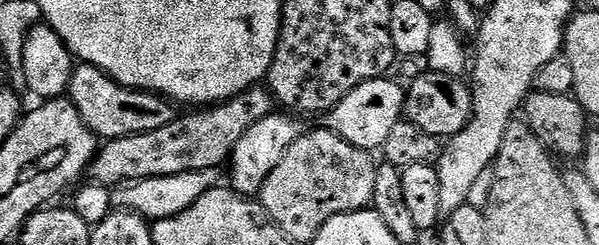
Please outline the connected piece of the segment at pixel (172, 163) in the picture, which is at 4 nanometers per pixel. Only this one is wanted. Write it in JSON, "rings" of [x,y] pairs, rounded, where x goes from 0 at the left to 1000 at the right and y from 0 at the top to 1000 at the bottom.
{"rings":[[[439,347],[419,351],[411,376],[359,433],[307,457],[262,531],[175,576],[150,665],[152,739],[192,767],[215,743],[235,743],[264,718],[297,718],[304,702],[359,694],[387,641],[387,608],[437,490],[456,461],[457,404]]]}

